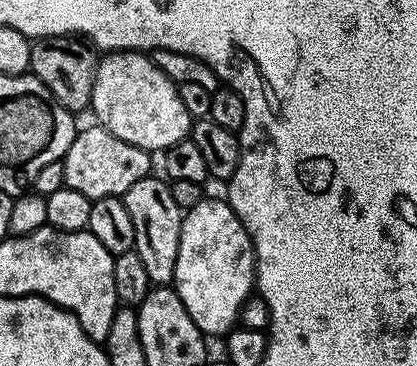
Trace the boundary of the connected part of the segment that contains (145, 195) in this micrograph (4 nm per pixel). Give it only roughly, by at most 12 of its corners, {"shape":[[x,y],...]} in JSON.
{"shape":[[151,174],[120,199],[151,285],[174,283],[184,210]]}

